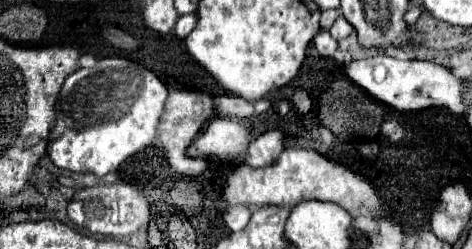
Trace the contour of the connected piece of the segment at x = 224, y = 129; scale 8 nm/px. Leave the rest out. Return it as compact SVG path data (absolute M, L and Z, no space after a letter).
M217 118L207 126L207 130L199 138L195 138L195 142L192 142L187 150L187 155L192 158L225 158L229 154L241 156L247 150L249 142L251 138L245 126L233 120Z

